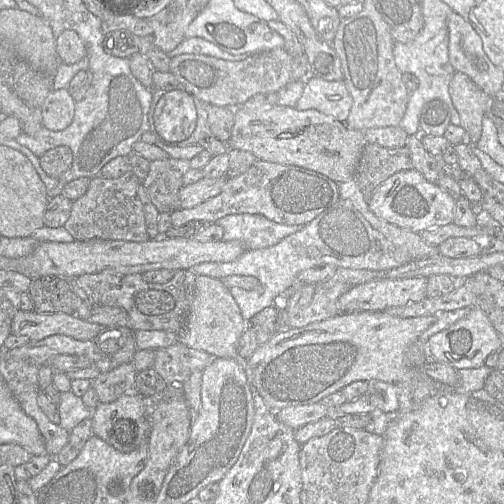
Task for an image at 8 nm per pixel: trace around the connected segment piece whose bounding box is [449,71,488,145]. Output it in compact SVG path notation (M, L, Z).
M457 71L449 83L449 93L460 116L460 126L467 132L471 144L476 145L482 133L488 95L466 74Z

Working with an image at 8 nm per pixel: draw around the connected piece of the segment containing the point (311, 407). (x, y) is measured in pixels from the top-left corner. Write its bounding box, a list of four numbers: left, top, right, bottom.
[276,402,338,430]

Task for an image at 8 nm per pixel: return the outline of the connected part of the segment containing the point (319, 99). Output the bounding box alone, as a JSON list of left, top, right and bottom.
[295,76,353,122]

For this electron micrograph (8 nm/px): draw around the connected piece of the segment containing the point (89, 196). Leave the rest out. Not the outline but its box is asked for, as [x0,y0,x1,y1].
[63,170,150,241]

